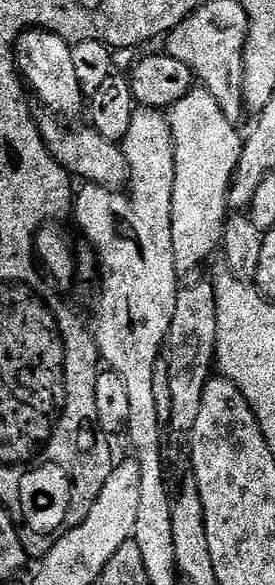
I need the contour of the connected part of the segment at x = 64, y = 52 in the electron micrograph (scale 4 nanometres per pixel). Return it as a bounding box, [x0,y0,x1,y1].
[16,28,86,119]

